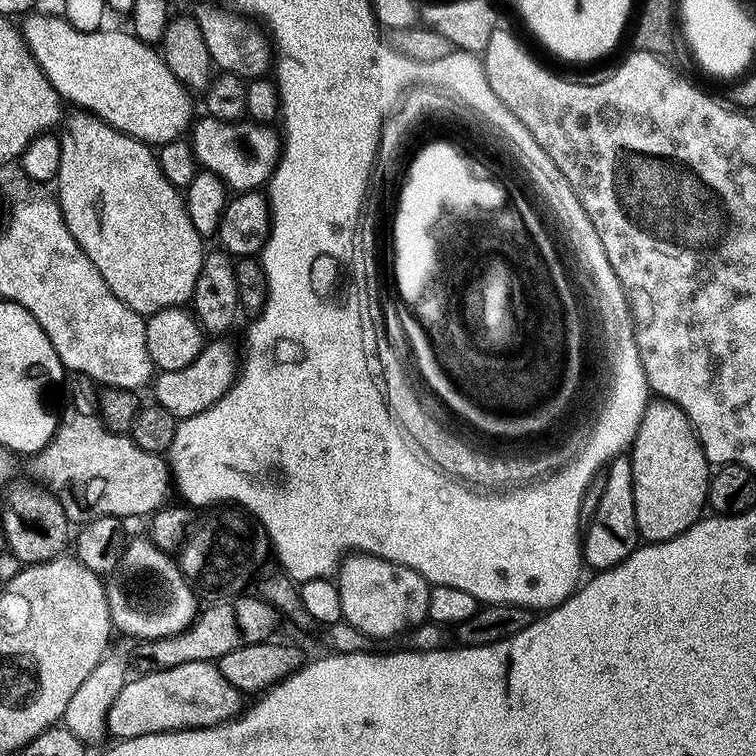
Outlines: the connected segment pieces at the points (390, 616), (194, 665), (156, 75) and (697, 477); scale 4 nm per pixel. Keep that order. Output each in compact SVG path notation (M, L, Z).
M348 554L338 565L334 583L342 598L343 619L377 641L396 636L399 632L407 633L428 620L430 585L424 577L401 564L377 556Z
M184 661L181 665L169 668L157 667L145 676L134 675L114 698L108 710L107 735L120 740L132 740L142 734L155 732L175 732L181 728L214 728L233 719L241 711L241 693L236 690L219 672L213 661Z
M39 12L27 13L20 24L21 33L53 88L63 101L73 107L89 111L108 125L149 146L161 146L183 137L194 120L189 89L174 77L153 46L143 43L131 32L103 29L99 32L79 31L61 15L48 16Z
M659 398L649 403L633 438L630 459L634 478L634 518L645 541L674 538L705 515L710 465L704 457L700 439L678 405Z

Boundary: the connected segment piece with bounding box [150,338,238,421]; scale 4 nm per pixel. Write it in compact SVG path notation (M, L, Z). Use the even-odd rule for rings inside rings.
M216 338L205 343L201 352L188 368L180 370L161 371L159 375L151 381L150 389L154 395L155 403L160 404L170 414L176 416L177 421L190 418L218 402L232 388L232 381L238 375L238 356L236 352L227 344L227 339ZM213 343L213 344L211 344Z

